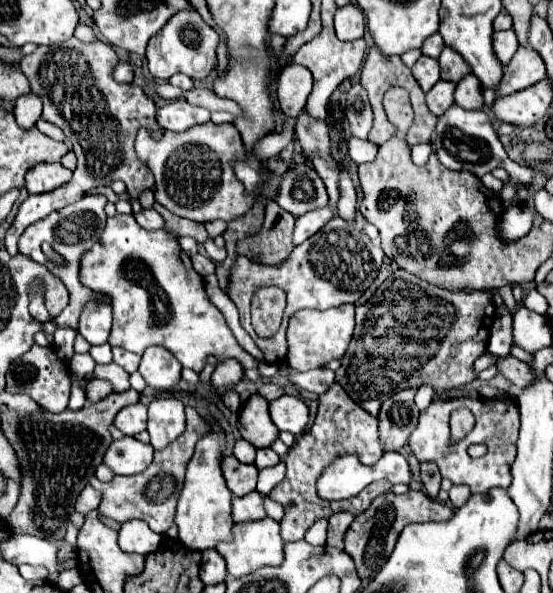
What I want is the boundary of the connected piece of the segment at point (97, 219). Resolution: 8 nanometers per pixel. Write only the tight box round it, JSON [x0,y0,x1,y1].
[18,195,108,329]

